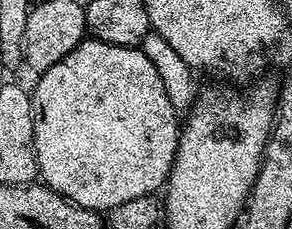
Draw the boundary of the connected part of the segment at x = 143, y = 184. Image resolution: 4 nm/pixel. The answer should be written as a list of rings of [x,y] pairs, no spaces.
[[[84,38],[83,42],[73,49],[57,65],[53,65],[48,71],[42,72],[35,83],[35,91],[30,92],[31,108],[33,109],[33,133],[35,134],[35,152],[39,162],[39,175],[46,186],[52,187],[58,195],[63,195],[70,203],[76,203],[79,207],[87,207],[90,211],[110,213],[117,205],[125,201],[133,201],[133,197],[142,195],[155,195],[166,184],[167,176],[171,174],[171,166],[175,163],[175,150],[179,144],[181,119],[174,105],[170,103],[169,96],[165,93],[165,84],[157,73],[156,66],[146,57],[139,47],[122,47],[121,45],[109,45],[99,39]]]

